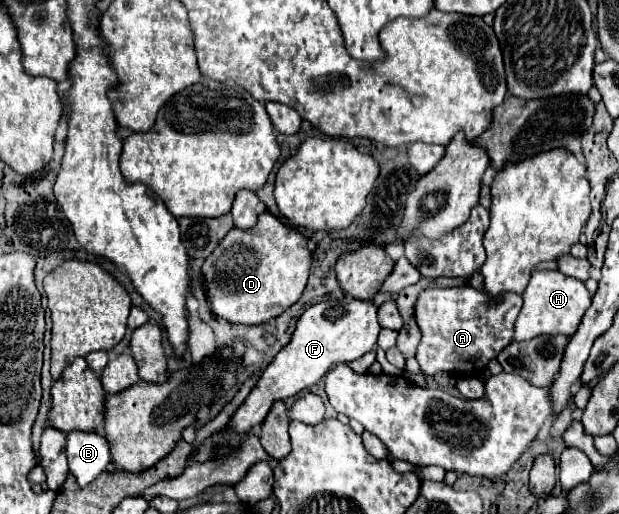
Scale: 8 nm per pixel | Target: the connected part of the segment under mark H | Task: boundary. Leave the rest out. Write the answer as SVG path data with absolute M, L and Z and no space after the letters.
M534 271L526 291L524 305L514 325L514 341L526 341L536 335L574 335L586 309L590 307L590 293L582 281L572 279L560 271Z

